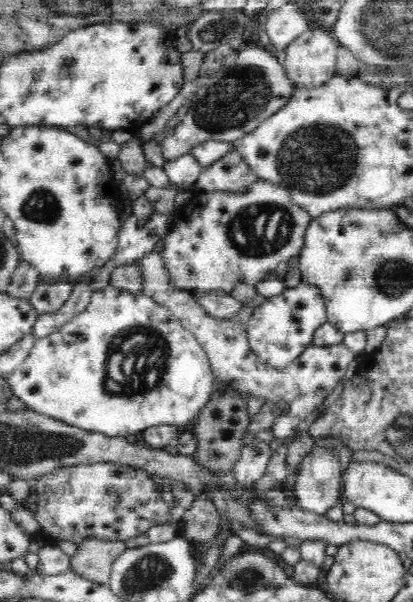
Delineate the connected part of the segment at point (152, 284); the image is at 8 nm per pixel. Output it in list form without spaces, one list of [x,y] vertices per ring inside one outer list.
[[[156,251],[135,263],[140,266],[145,278],[144,295],[165,306],[171,317],[191,332],[205,350],[215,380],[209,402],[216,402],[225,396],[237,396],[241,400],[255,397],[263,401],[263,409],[273,412],[271,433],[277,439],[287,440],[295,436],[308,415],[321,407],[337,383],[345,377],[349,365],[355,361],[357,354],[343,344],[331,347],[311,345],[285,367],[271,367],[250,348],[248,319],[227,321],[212,316],[193,295],[175,288],[166,259]]]

